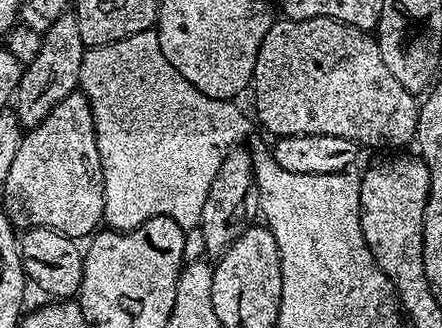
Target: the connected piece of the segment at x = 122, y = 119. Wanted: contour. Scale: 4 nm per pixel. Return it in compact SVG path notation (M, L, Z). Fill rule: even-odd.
M155 29L143 30L108 46L85 49L79 89L92 105L98 156L102 160L103 225L117 232L131 232L154 218L172 218L185 228L195 227L210 184L228 154L233 153L248 134L248 118L235 106L237 103L198 92L198 88L166 60Z

